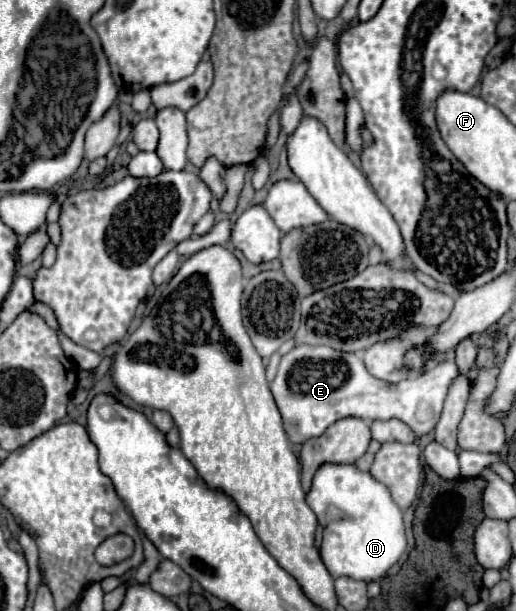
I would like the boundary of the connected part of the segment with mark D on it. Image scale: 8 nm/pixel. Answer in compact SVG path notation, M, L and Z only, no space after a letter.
M323 465L313 477L307 505L317 511L323 523L321 559L331 577L351 577L357 581L379 581L405 551L403 511L391 499L389 489L355 465Z

